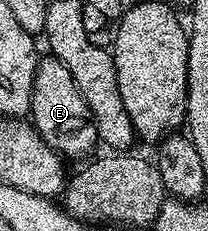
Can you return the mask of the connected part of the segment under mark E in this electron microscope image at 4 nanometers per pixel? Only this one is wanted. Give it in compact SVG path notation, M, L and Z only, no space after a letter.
M53 56L40 57L37 64L37 72L33 76L29 121L45 140L45 144L52 146L67 160L89 153L99 142L89 108L77 84L73 84L73 76L69 73L69 68L65 68L65 64L61 64L61 60Z

